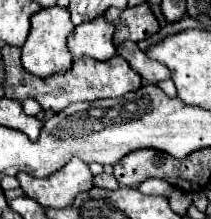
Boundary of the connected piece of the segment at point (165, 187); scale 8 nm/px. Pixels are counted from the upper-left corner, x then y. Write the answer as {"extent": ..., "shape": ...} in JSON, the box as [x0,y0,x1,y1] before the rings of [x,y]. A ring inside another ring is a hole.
{"extent":[136,179,172,197],"shape":[[[146,179],[136,189],[140,193],[146,193],[146,195],[162,195],[162,197],[168,197],[170,191],[172,191],[172,185],[166,183],[166,181],[162,181],[162,179]]]}

